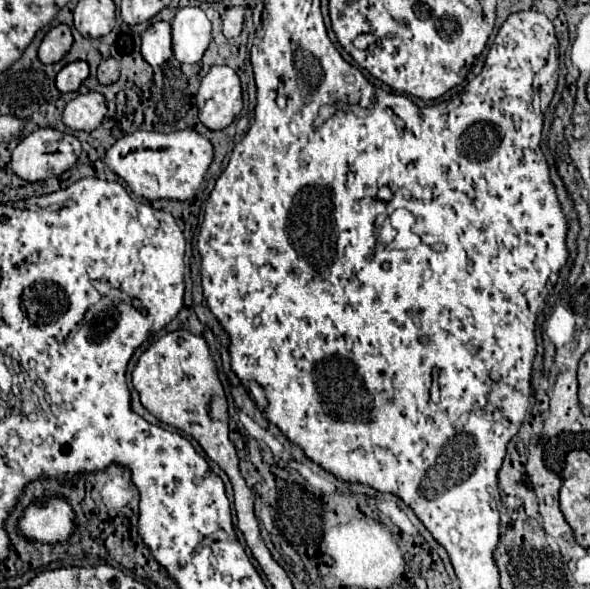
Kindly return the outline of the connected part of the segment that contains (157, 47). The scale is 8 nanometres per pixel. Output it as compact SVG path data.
M165 21L151 23L143 33L141 55L149 65L161 65L173 57L171 53L171 25Z

